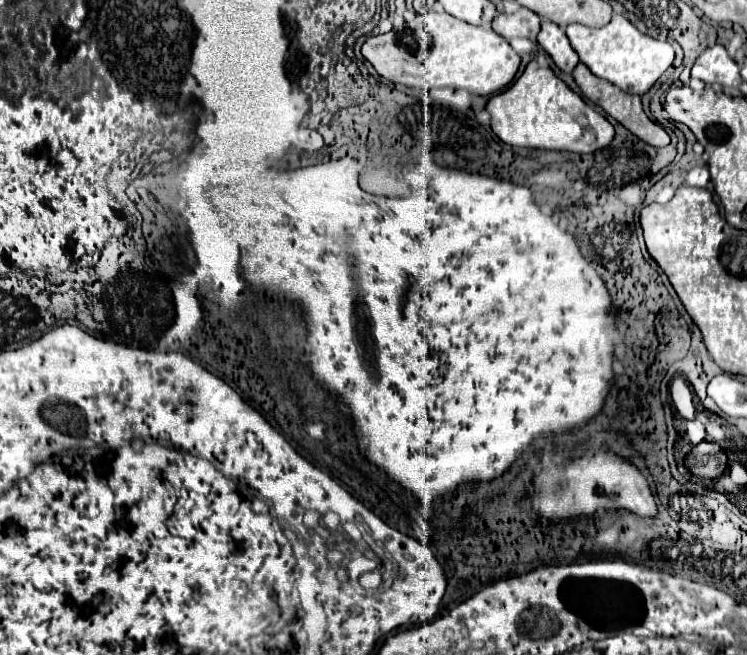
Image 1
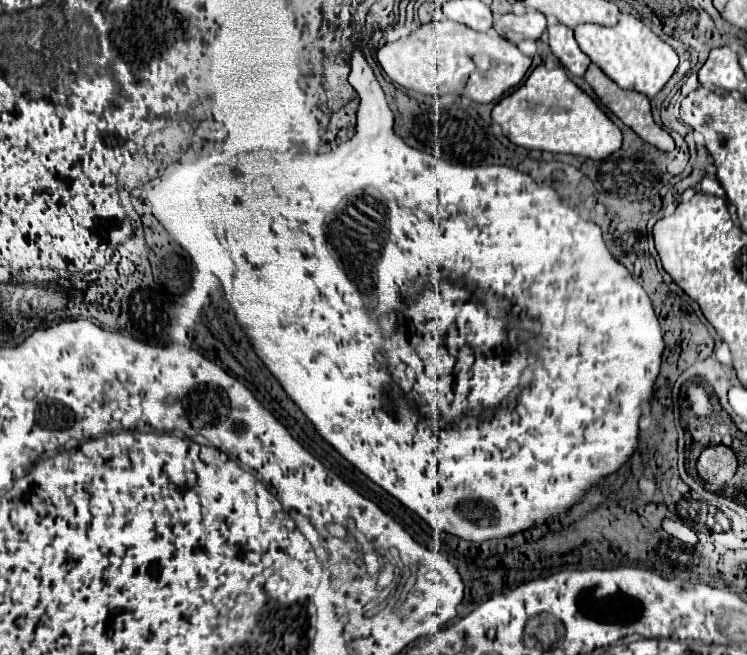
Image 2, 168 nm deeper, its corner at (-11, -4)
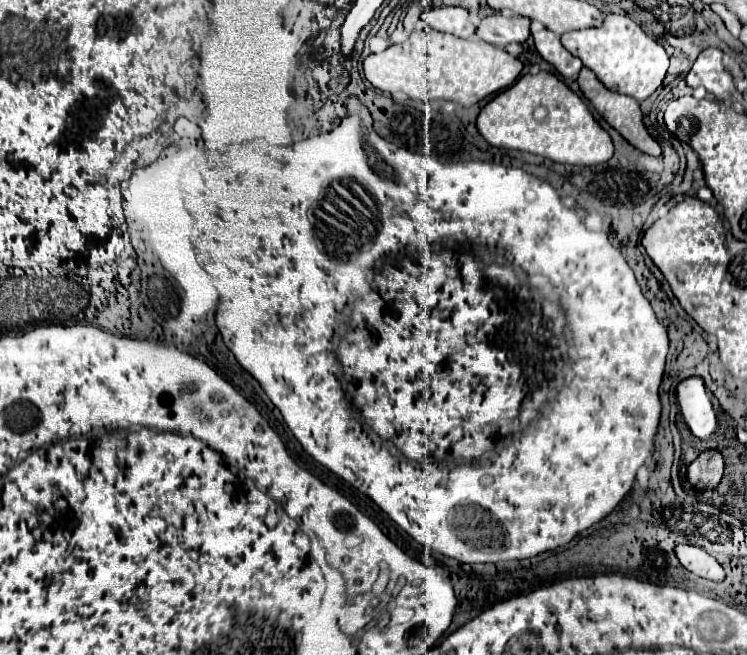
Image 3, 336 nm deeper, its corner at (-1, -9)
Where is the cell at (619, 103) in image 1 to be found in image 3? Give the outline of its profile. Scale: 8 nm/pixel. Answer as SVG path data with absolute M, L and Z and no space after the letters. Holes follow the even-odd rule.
M582 68L580 74L578 74L578 86L582 90L582 94L590 100L590 104L596 108L596 112L614 128L618 130L630 144L634 144L638 150L650 154L650 156L658 156L662 150L660 150L660 144L648 134L644 122L642 122L642 112L640 112L640 106L634 98L630 96L624 96L624 94L618 94L618 92L612 92L608 90L596 76L592 70L588 68Z

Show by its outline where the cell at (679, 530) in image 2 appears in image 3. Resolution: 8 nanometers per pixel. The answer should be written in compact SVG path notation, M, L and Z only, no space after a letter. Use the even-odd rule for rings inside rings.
M676 544L674 554L686 570L690 570L702 578L710 578L710 580L722 580L724 578L722 566L700 546Z

